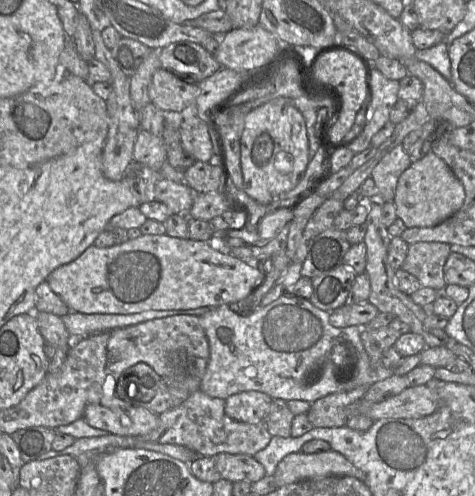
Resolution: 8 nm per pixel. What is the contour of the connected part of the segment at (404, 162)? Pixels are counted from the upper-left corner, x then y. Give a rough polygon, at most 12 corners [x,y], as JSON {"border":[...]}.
{"border":[[399,145],[375,166],[371,178],[383,202],[394,199],[411,165]]}

